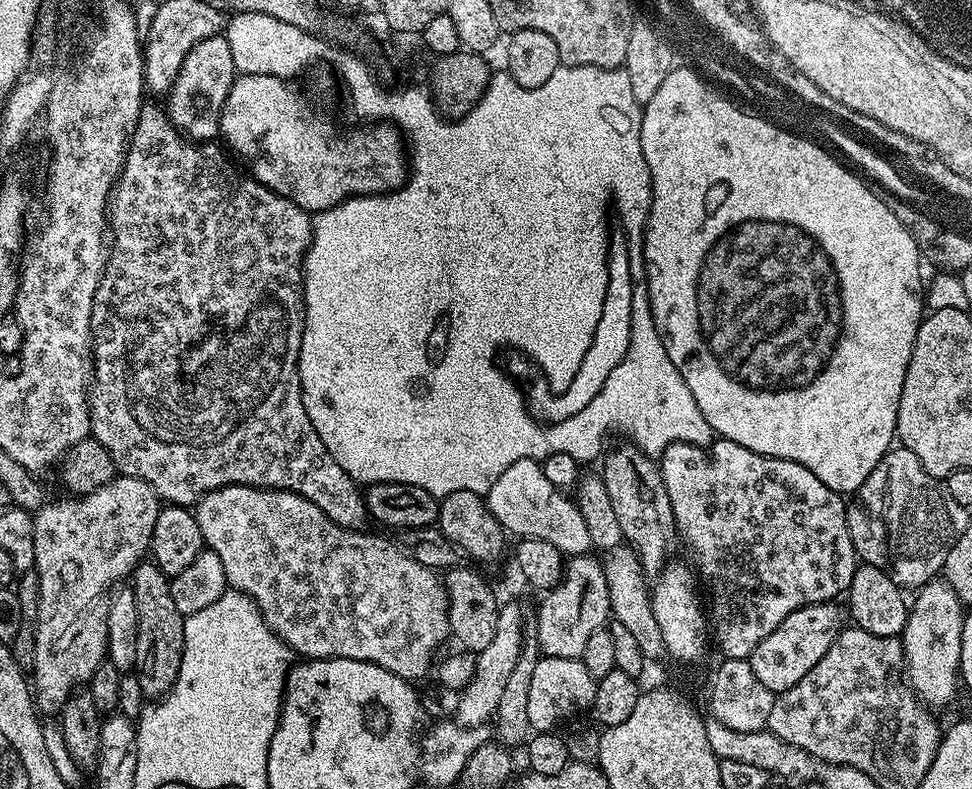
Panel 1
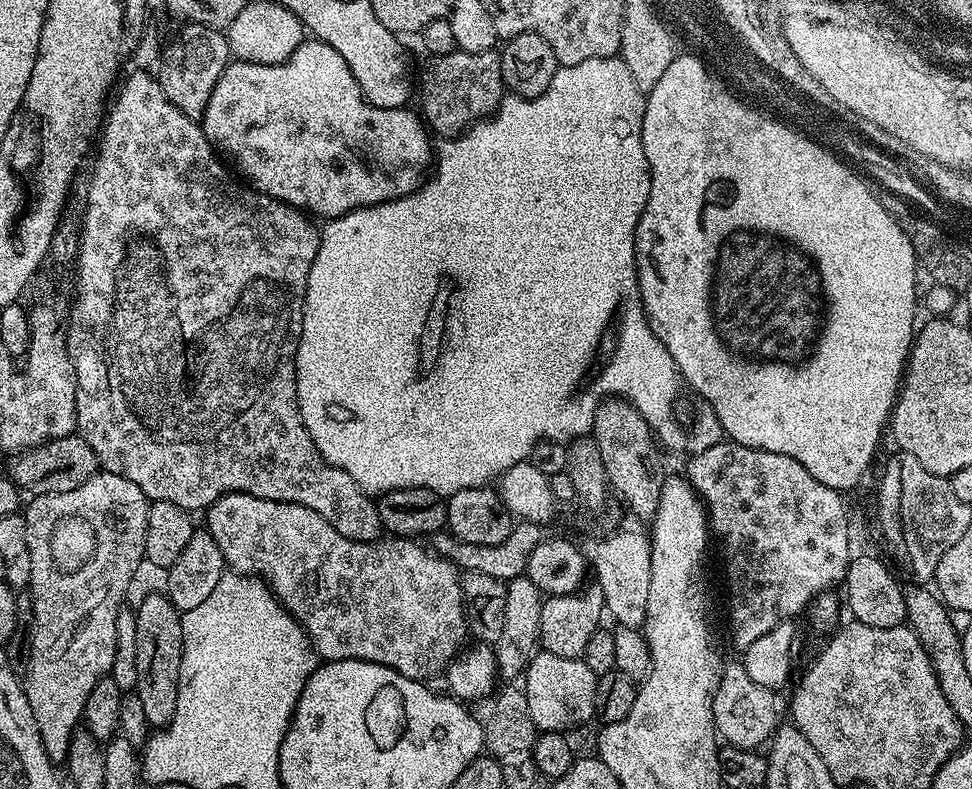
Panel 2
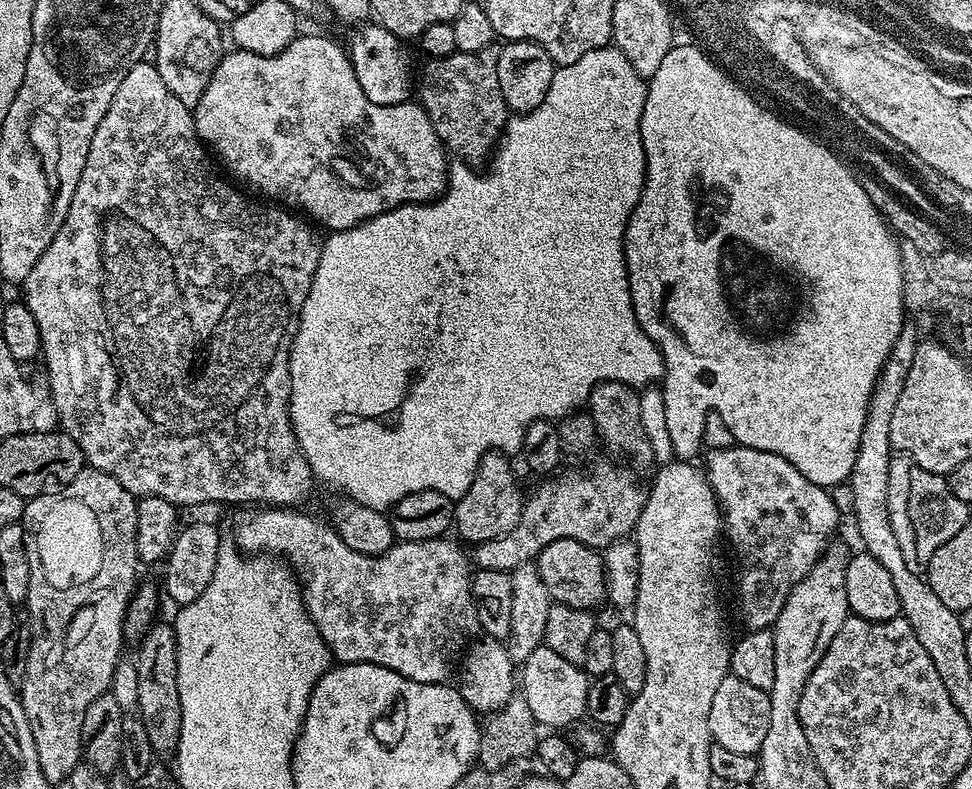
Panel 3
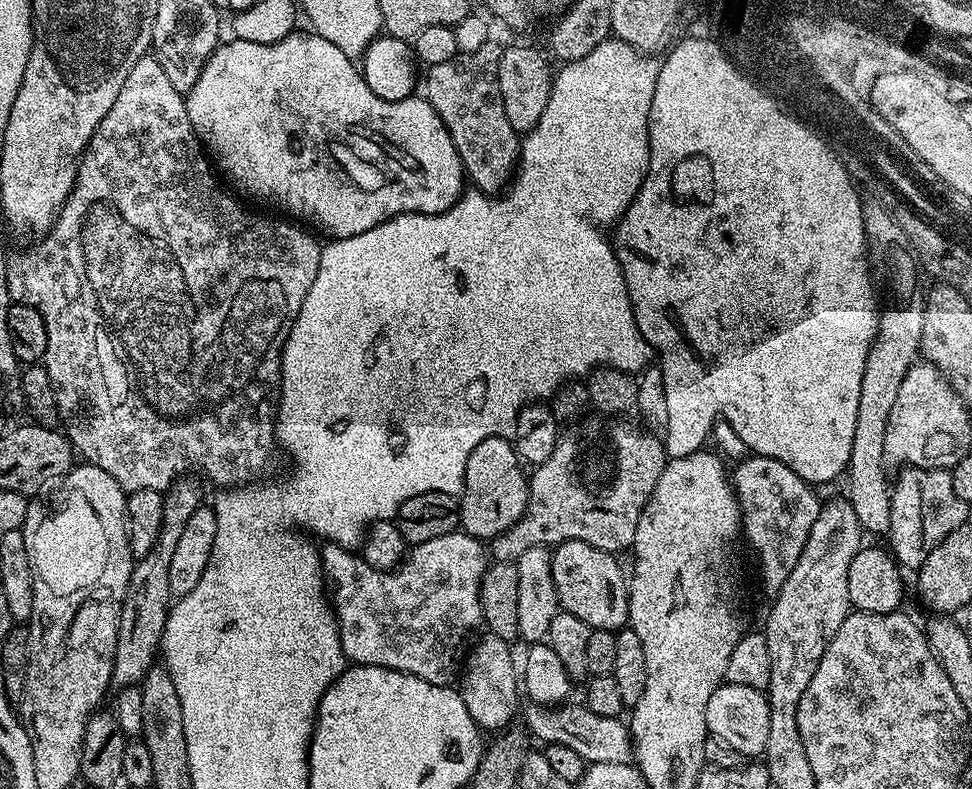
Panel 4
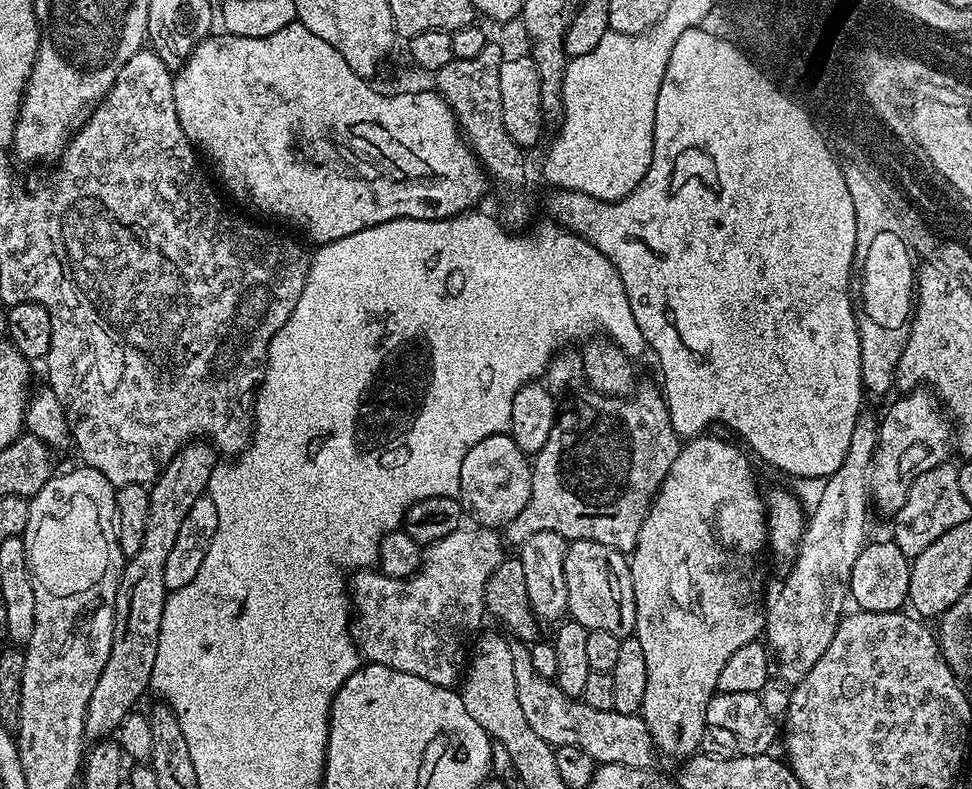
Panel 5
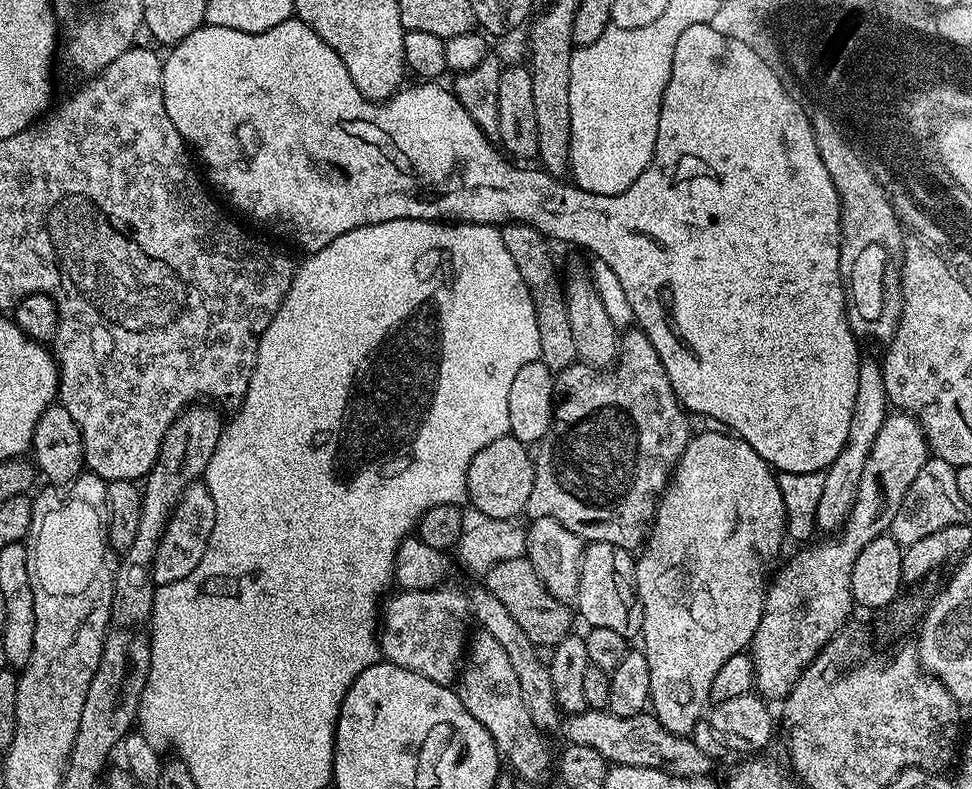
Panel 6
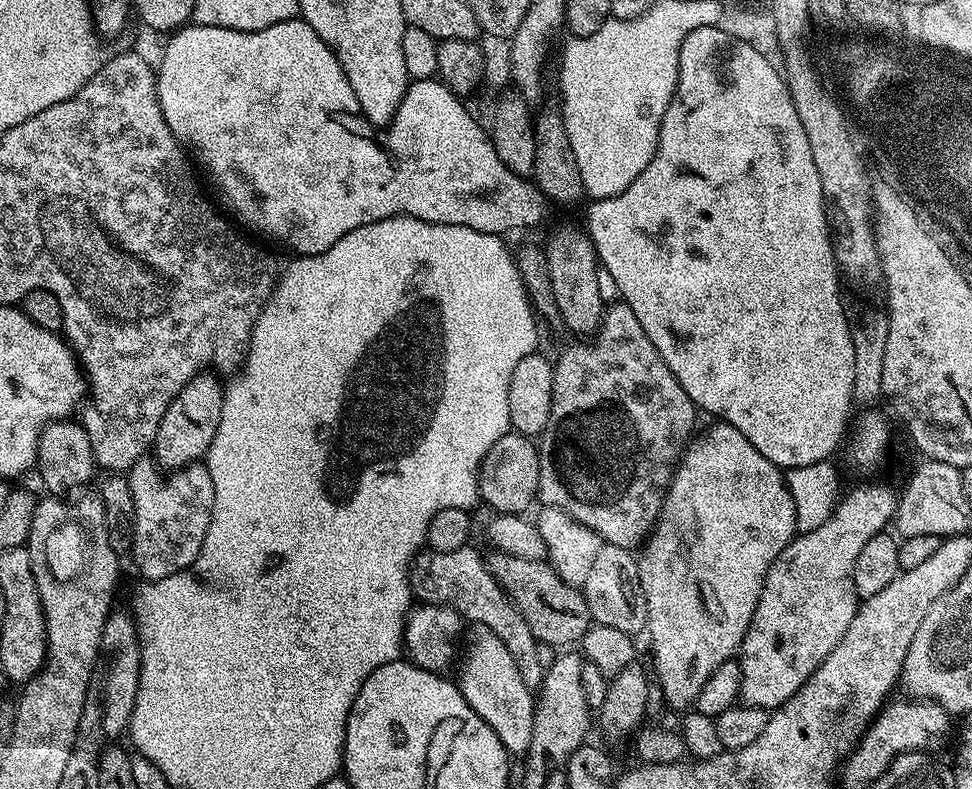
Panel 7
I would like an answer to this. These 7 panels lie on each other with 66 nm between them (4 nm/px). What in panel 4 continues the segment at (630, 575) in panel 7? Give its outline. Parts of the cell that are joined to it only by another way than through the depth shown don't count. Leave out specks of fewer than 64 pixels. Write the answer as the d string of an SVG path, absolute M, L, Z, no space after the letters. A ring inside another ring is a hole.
M567 540L555 545L552 552L552 577L556 593L563 611L574 614L574 618L582 618L588 627L607 632L619 632L628 624L628 585L626 568L619 564L617 557L606 550L598 550L598 546L590 546L590 542Z

